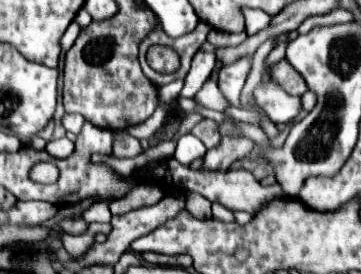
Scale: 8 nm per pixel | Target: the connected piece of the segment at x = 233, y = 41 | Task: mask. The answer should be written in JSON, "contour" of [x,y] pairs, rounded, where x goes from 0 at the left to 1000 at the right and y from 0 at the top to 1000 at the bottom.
{"contour":[[[587,106],[571,142],[576,142],[587,164],[598,164],[598,179],[632,172],[632,164],[659,164],[659,157],[670,157],[670,150],[681,142],[681,106],[665,113],[665,120],[648,120],[648,128],[643,128],[643,120],[620,120],[620,113]]]}

